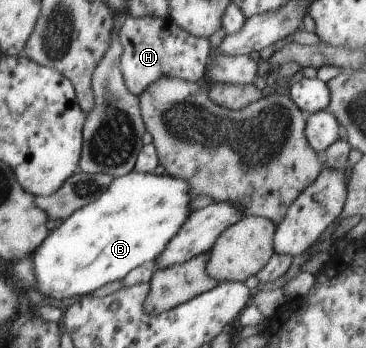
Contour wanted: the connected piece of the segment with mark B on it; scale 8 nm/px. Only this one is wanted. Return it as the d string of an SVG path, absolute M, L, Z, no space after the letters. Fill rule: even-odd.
M133 169L127 175L114 178L93 203L80 207L71 217L64 219L57 229L49 230L33 255L36 288L49 299L65 301L79 295L89 296L106 283L121 281L131 269L144 265L146 261L156 260L165 251L169 241L179 233L181 225L193 213L191 200L191 185L181 177L171 177L167 173L139 173Z

